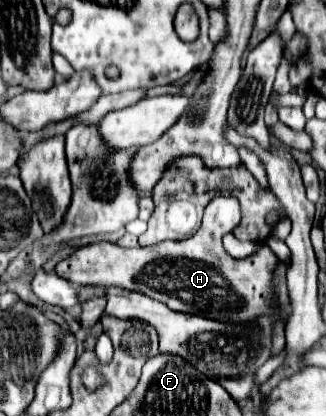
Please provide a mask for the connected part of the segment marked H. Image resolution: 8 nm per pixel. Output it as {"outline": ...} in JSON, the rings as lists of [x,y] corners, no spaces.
{"outline":[[[217,195],[209,201],[203,213],[203,223],[199,231],[183,241],[163,241],[153,247],[135,247],[135,249],[125,249],[113,243],[97,243],[89,245],[83,249],[77,249],[69,259],[59,261],[55,265],[55,273],[59,277],[65,277],[69,283],[83,287],[83,285],[117,285],[123,289],[139,291],[151,299],[157,299],[165,303],[173,311],[183,311],[183,313],[193,313],[193,315],[203,315],[209,319],[217,321],[233,321],[233,323],[249,323],[261,313],[269,311],[269,305],[275,301],[273,289],[271,289],[271,279],[273,279],[273,269],[277,265],[277,257],[271,249],[261,249],[255,251],[253,255],[245,259],[235,259],[231,257],[223,245],[221,237],[223,233],[231,233],[241,220],[241,209],[238,199],[235,197],[225,197]]]}

